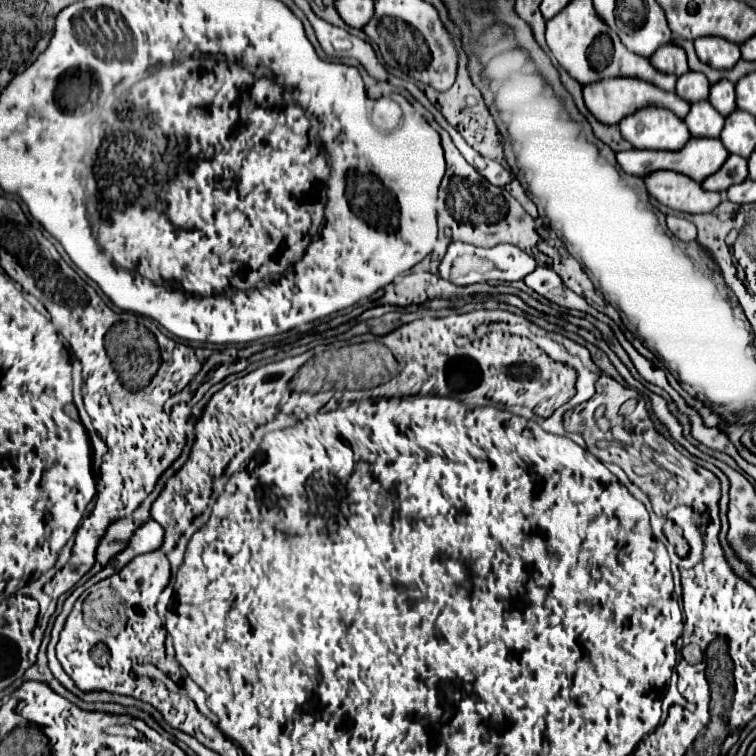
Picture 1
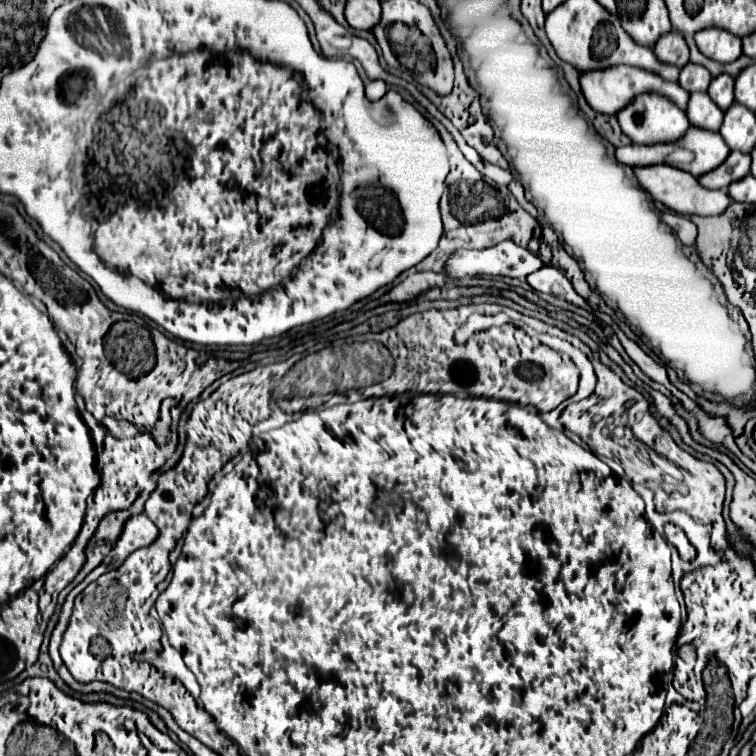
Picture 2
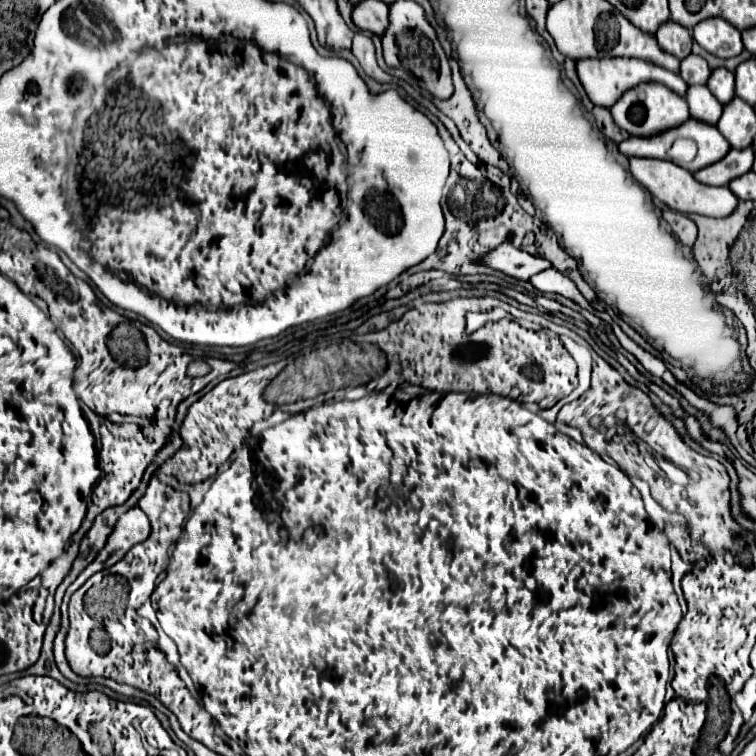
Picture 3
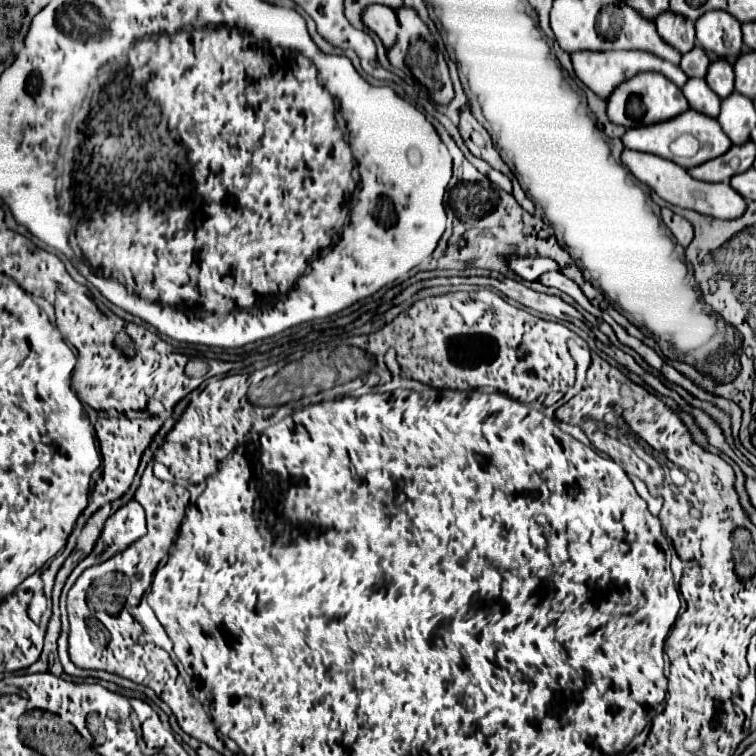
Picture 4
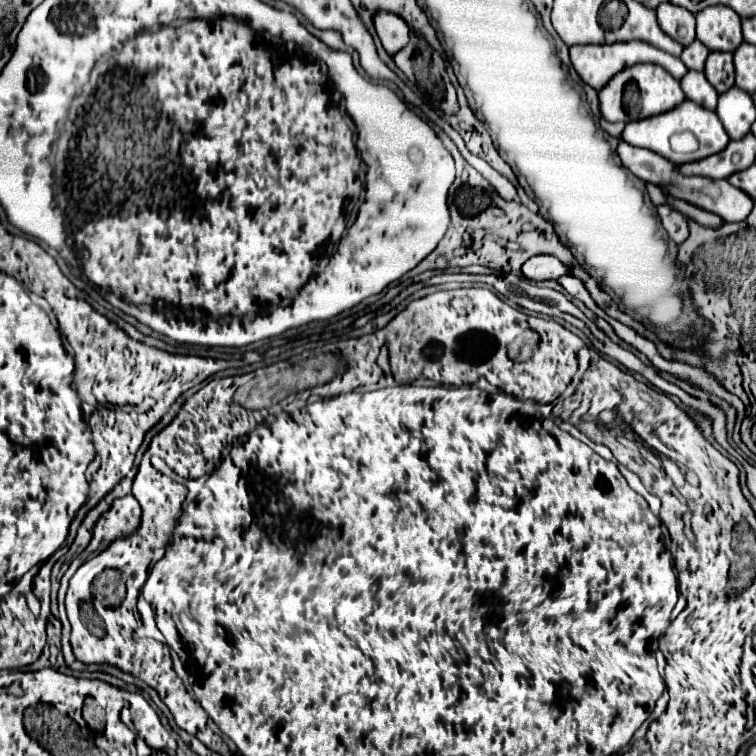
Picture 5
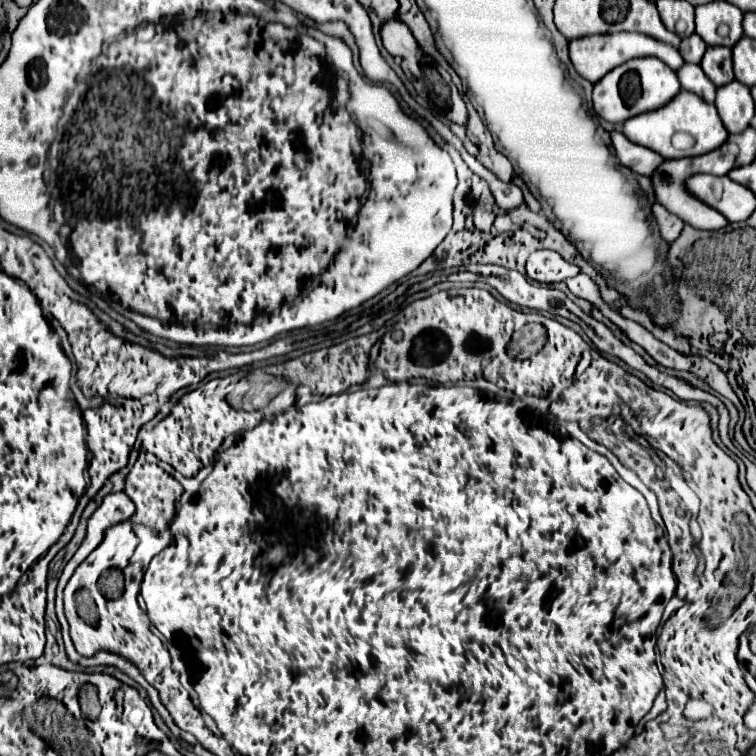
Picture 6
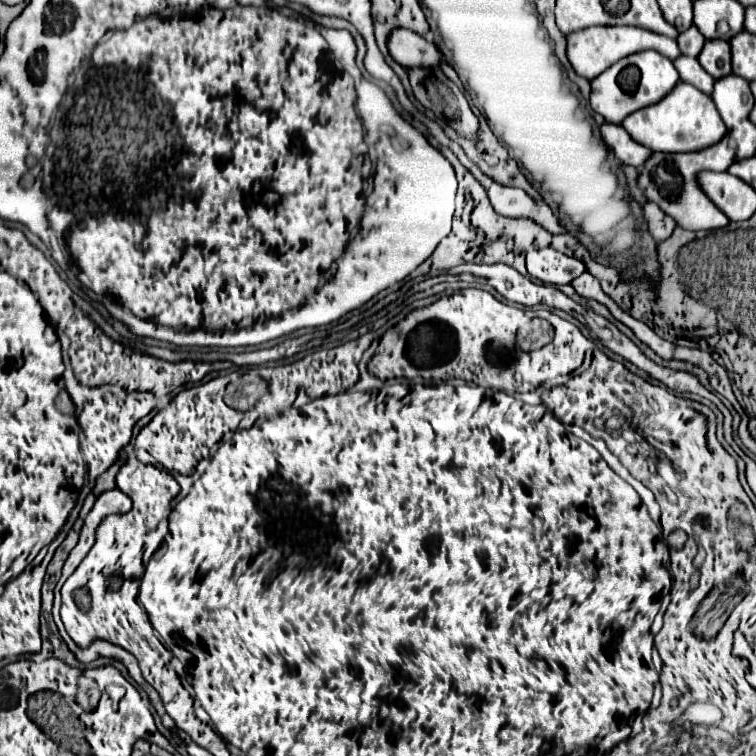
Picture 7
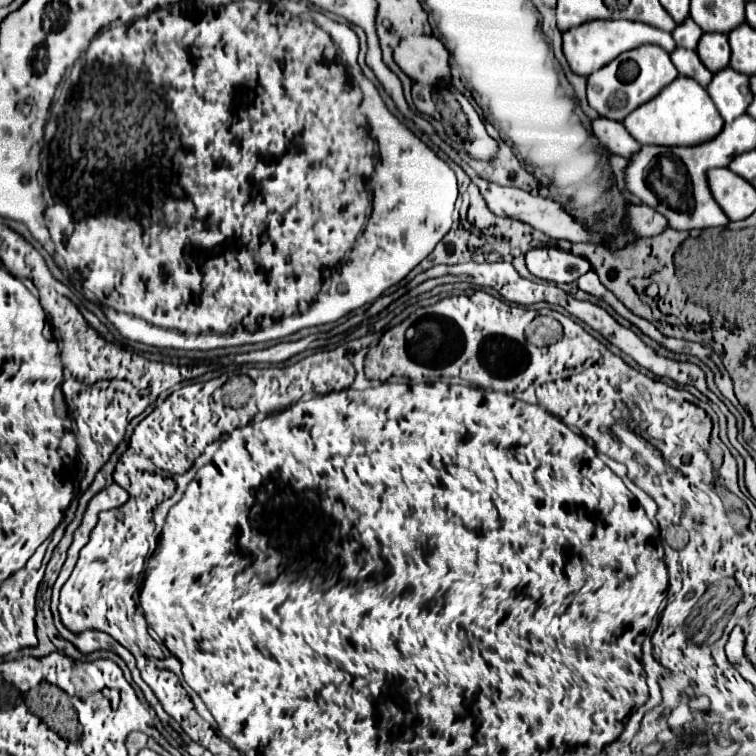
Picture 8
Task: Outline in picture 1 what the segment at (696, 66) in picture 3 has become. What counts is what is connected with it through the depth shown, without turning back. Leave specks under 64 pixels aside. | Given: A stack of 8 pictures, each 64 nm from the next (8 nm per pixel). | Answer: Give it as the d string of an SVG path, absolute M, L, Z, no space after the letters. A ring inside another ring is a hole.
M686 72L676 82L676 94L682 100L686 100L688 104L706 100L708 92L710 92L710 84L708 84L706 76L700 74L700 72Z

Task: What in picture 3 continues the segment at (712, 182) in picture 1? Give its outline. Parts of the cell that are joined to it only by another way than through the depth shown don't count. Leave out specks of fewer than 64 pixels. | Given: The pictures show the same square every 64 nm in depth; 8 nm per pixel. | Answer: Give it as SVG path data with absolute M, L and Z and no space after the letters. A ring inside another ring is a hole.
M730 150L718 164L712 164L700 172L694 174L694 178L702 184L712 184L712 186L728 186L730 180L746 174L752 168L754 160L754 150Z

